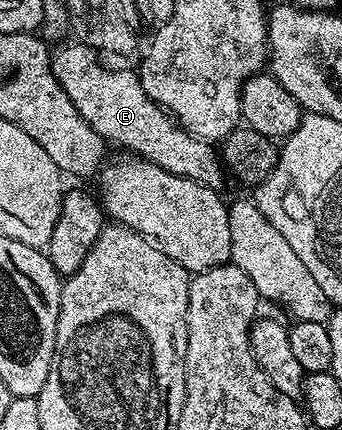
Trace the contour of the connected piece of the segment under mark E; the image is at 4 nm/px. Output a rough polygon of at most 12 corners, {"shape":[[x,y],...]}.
{"shape":[[84,42],[55,50],[69,100],[108,143],[212,188],[216,147]]}

